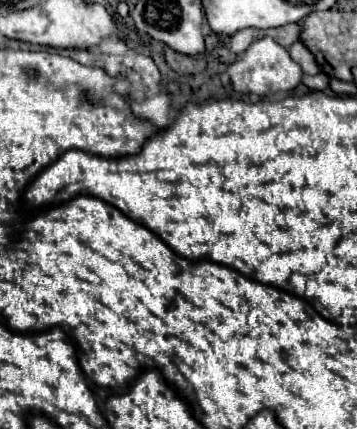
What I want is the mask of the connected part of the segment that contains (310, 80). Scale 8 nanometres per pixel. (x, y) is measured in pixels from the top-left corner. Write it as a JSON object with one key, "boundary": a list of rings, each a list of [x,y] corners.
{"boundary":[[[323,72],[316,76],[304,76],[303,83],[313,91],[324,91],[329,87],[330,78]]]}

